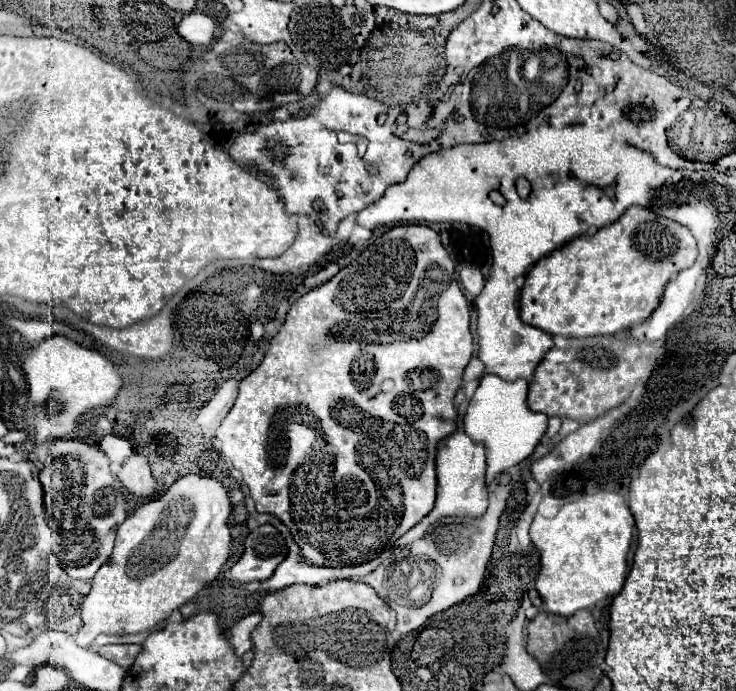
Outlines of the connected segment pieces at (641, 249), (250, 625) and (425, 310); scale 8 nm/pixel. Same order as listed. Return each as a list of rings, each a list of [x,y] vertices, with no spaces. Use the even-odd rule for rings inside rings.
[[[631,206],[629,210],[625,210],[625,214],[623,214],[617,222],[613,222],[613,224],[609,224],[609,226],[605,226],[605,228],[599,228],[599,230],[597,230],[595,234],[591,234],[591,236],[585,234],[585,236],[579,236],[579,238],[571,240],[569,244],[565,244],[565,246],[559,248],[557,252],[551,252],[549,256],[541,258],[541,260],[531,268],[531,272],[529,272],[527,278],[525,278],[527,284],[523,286],[523,290],[521,290],[521,298],[519,298],[519,304],[521,304],[521,306],[519,306],[521,320],[527,322],[529,326],[535,326],[535,328],[539,328],[539,330],[549,332],[551,336],[565,336],[565,338],[613,336],[613,334],[619,334],[619,332],[631,330],[633,326],[641,324],[645,318],[649,318],[649,314],[655,312],[655,308],[657,308],[659,302],[661,302],[661,296],[663,296],[665,284],[671,280],[671,276],[679,274],[679,272],[685,270],[685,268],[691,268],[693,262],[695,262],[695,258],[697,258],[695,238],[691,236],[691,232],[689,232],[685,226],[681,226],[681,224],[669,220],[669,218],[661,218],[661,216],[653,214],[651,210],[647,210],[647,208],[643,208],[643,206]]]
[[[259,611],[252,612],[249,616],[237,620],[234,626],[227,630],[227,638],[237,656],[243,656],[247,650],[251,650],[251,632],[259,624],[259,620],[261,620]]]
[[[425,224],[393,226],[371,246],[367,246],[361,256],[343,268],[335,278],[303,294],[289,308],[285,324],[273,336],[263,362],[241,380],[239,396],[217,430],[225,460],[243,474],[257,512],[271,512],[291,528],[293,538],[301,546],[301,556],[307,562],[319,566],[355,566],[369,562],[385,548],[393,546],[393,542],[413,528],[425,514],[429,514],[435,504],[437,444],[457,430],[457,410],[453,406],[453,398],[463,382],[461,376],[471,354],[473,336],[469,332],[467,300],[459,290],[459,282],[455,280],[455,264],[443,248],[439,234]]]

